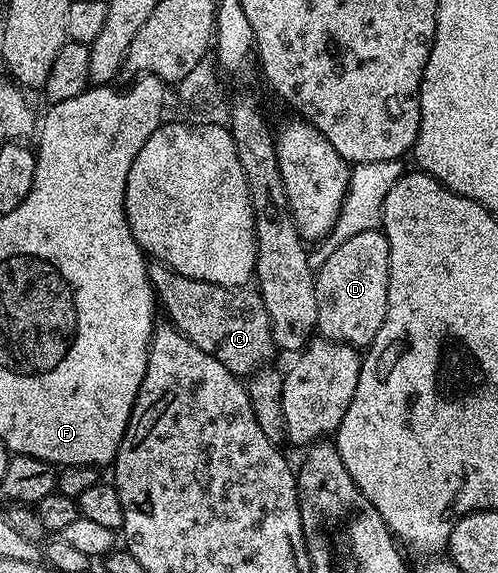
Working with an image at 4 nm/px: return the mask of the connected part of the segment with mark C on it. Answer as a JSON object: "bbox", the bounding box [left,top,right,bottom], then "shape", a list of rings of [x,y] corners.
{"bbox":[146,260,276,375],"shape":[[[151,260],[146,270],[157,304],[161,308],[163,305],[170,316],[167,317],[169,324],[200,347],[200,351],[224,363],[224,367],[235,375],[256,373],[273,362],[270,360],[276,354],[276,346],[261,293],[250,287],[229,289],[200,279],[188,279],[161,261]]]}

